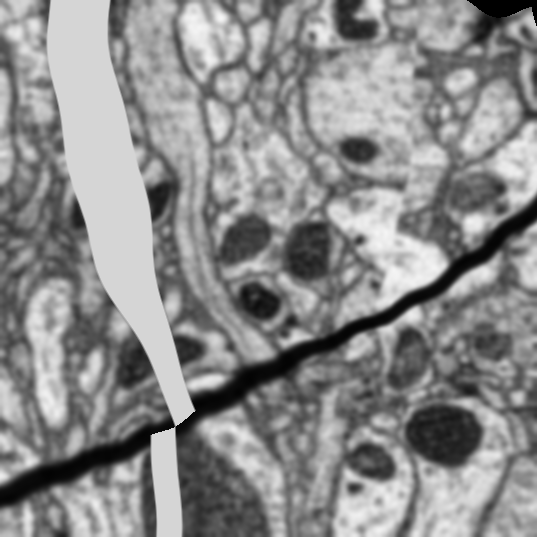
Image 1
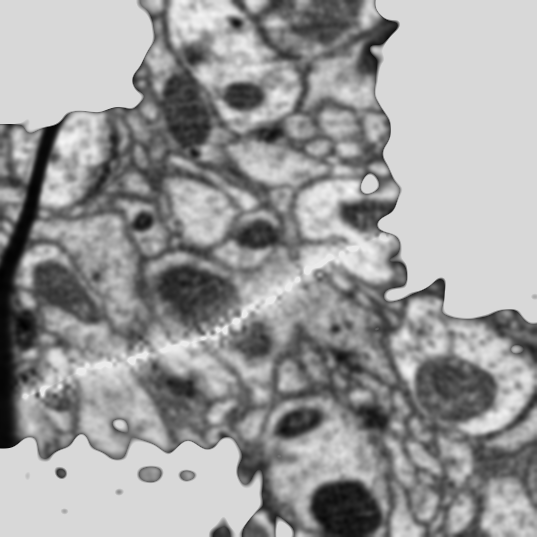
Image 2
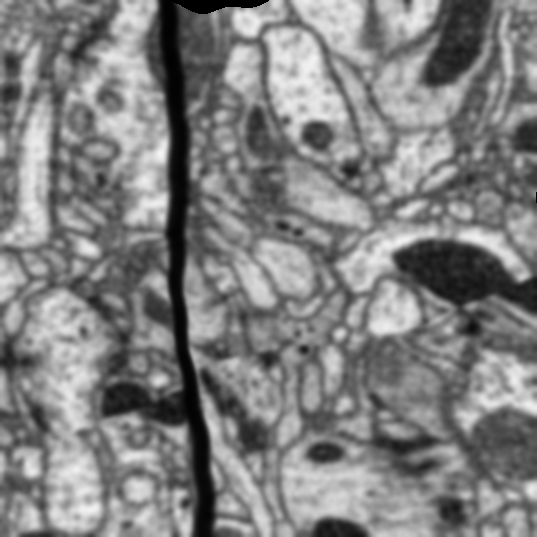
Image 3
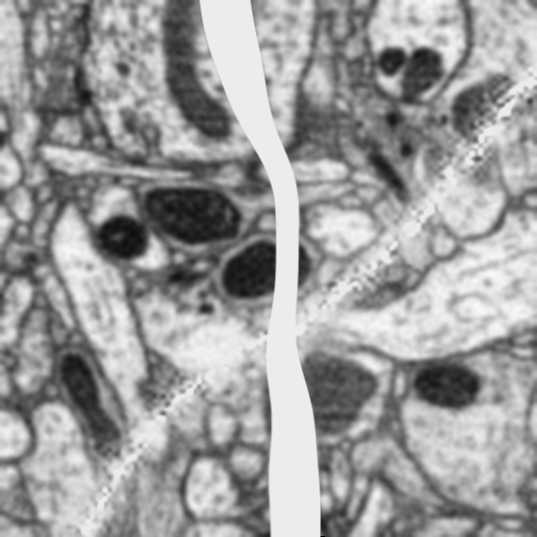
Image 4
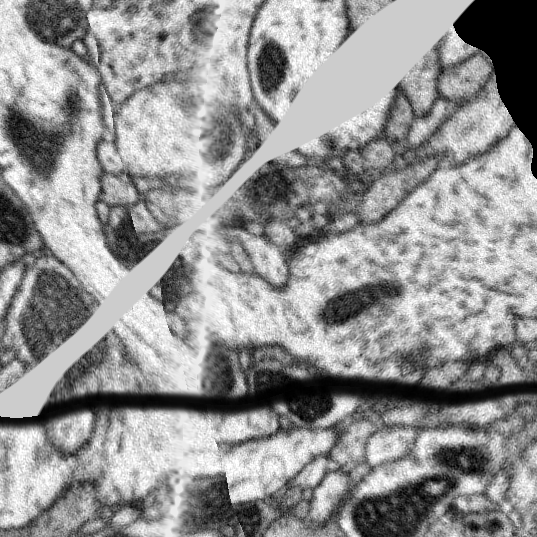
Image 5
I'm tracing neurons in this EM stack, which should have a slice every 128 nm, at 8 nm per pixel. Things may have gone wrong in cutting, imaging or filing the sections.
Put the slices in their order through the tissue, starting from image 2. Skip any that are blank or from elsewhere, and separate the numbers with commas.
2, 3, 1, 4, 5

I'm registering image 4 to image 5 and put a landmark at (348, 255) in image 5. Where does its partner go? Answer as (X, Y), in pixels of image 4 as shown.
(297, 108)

